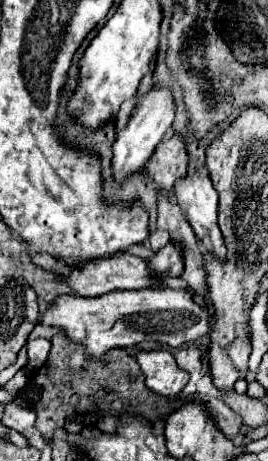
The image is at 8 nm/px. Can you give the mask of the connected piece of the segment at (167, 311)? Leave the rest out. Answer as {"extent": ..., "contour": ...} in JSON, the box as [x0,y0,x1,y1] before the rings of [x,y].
{"extent":[39,286,213,358],"contour":[[[151,286],[143,290],[115,290],[95,298],[81,298],[77,294],[57,296],[41,314],[39,324],[63,330],[69,340],[83,344],[89,356],[103,358],[113,348],[127,348],[145,340],[181,348],[209,334],[211,316],[213,306],[209,304],[209,310],[205,310],[195,304],[191,290]]]}

